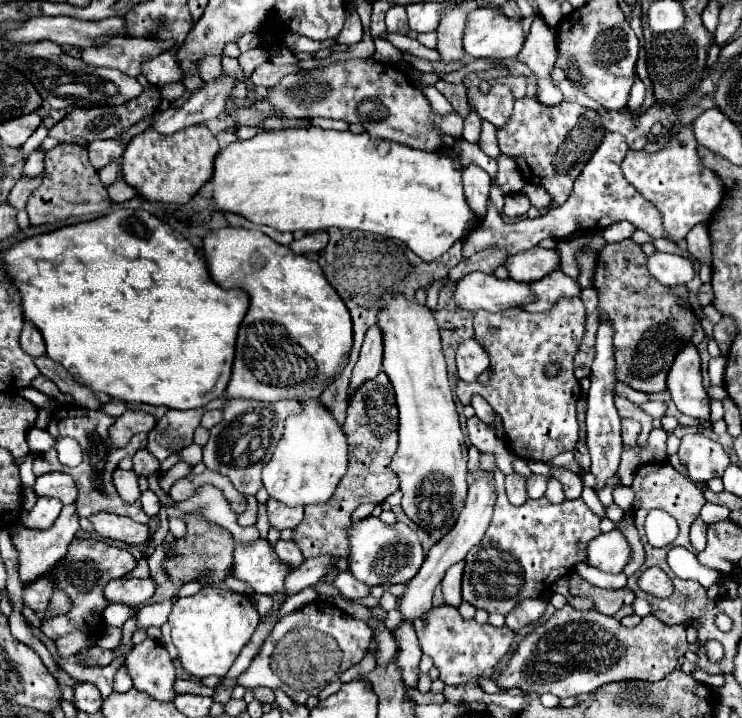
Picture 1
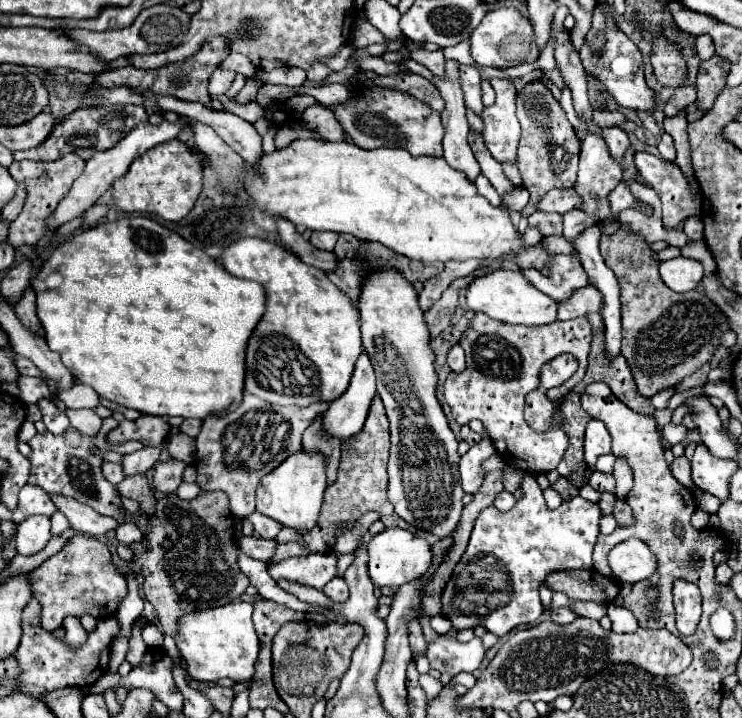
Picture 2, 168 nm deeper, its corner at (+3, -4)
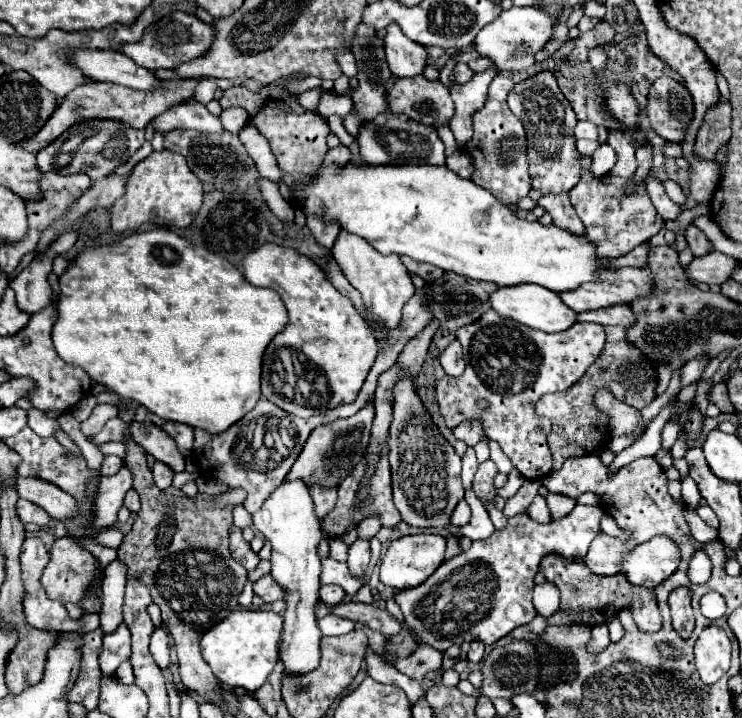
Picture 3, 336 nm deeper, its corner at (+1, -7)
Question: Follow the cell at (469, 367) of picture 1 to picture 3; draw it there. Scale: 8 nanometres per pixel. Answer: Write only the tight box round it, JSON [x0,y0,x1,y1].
[440,340,464,376]

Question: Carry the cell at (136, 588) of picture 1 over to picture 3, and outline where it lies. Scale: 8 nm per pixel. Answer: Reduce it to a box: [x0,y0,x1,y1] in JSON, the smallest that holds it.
[42,536,100,604]

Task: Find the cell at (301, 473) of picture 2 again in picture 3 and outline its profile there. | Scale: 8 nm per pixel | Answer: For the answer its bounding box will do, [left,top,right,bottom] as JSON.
[252,480,322,676]

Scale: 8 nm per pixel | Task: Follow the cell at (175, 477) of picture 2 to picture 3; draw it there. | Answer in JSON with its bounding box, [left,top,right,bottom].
[152,462,174,490]

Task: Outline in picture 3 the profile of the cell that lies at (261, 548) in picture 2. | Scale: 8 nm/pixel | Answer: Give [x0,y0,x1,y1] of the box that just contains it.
[230,526,260,570]

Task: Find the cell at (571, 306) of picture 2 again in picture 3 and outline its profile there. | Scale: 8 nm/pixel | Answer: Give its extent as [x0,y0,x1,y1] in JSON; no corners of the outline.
[578,306,636,328]

